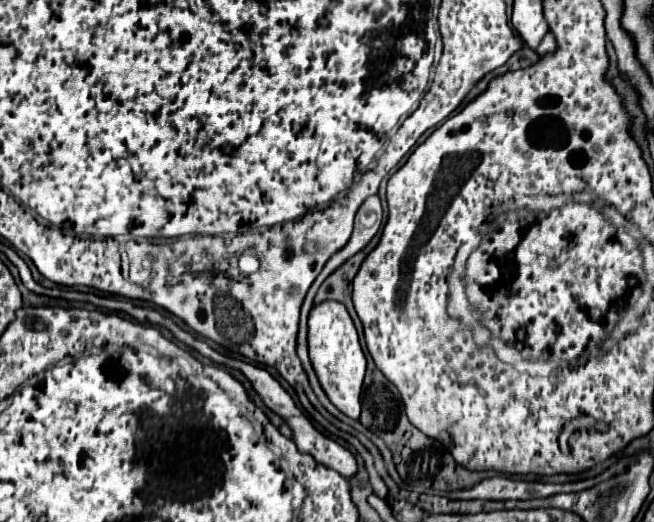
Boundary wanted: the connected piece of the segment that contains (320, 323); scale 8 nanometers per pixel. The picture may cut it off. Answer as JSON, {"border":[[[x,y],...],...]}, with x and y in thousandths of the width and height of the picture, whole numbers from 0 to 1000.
{"border":[[[502,575],[483,582],[471,609],[471,663],[474,690],[486,716],[486,728],[502,755],[505,770],[532,793],[535,801],[549,801],[552,793],[554,728],[560,713],[560,682],[550,663],[544,625],[526,590],[526,582]]]}

